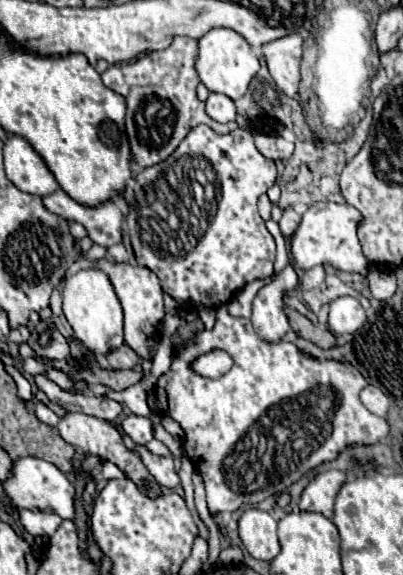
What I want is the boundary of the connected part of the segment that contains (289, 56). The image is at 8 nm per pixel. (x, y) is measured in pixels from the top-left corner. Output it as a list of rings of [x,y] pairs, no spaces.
[[[288,34],[262,46],[268,70],[276,86],[286,96],[296,96],[300,86],[300,60],[302,60],[302,36]]]

